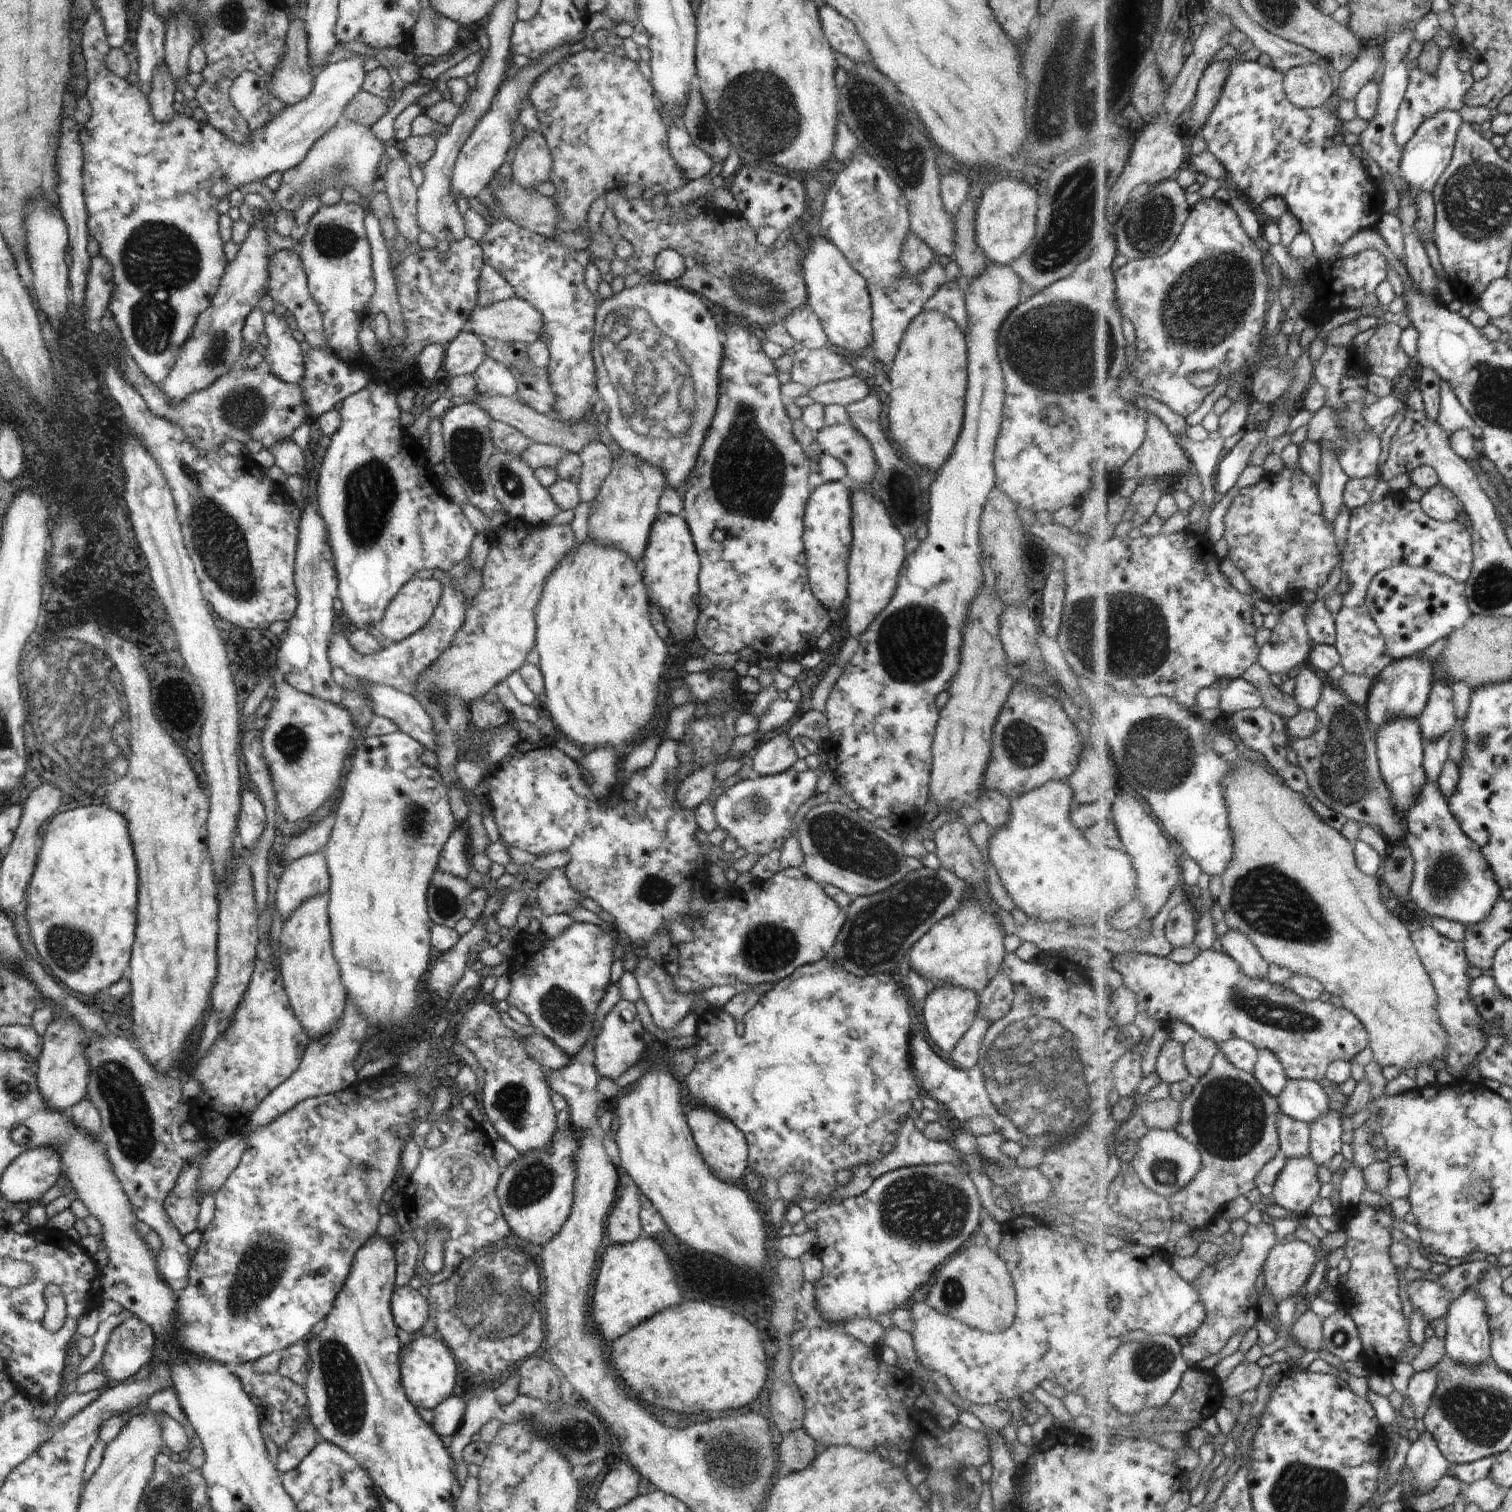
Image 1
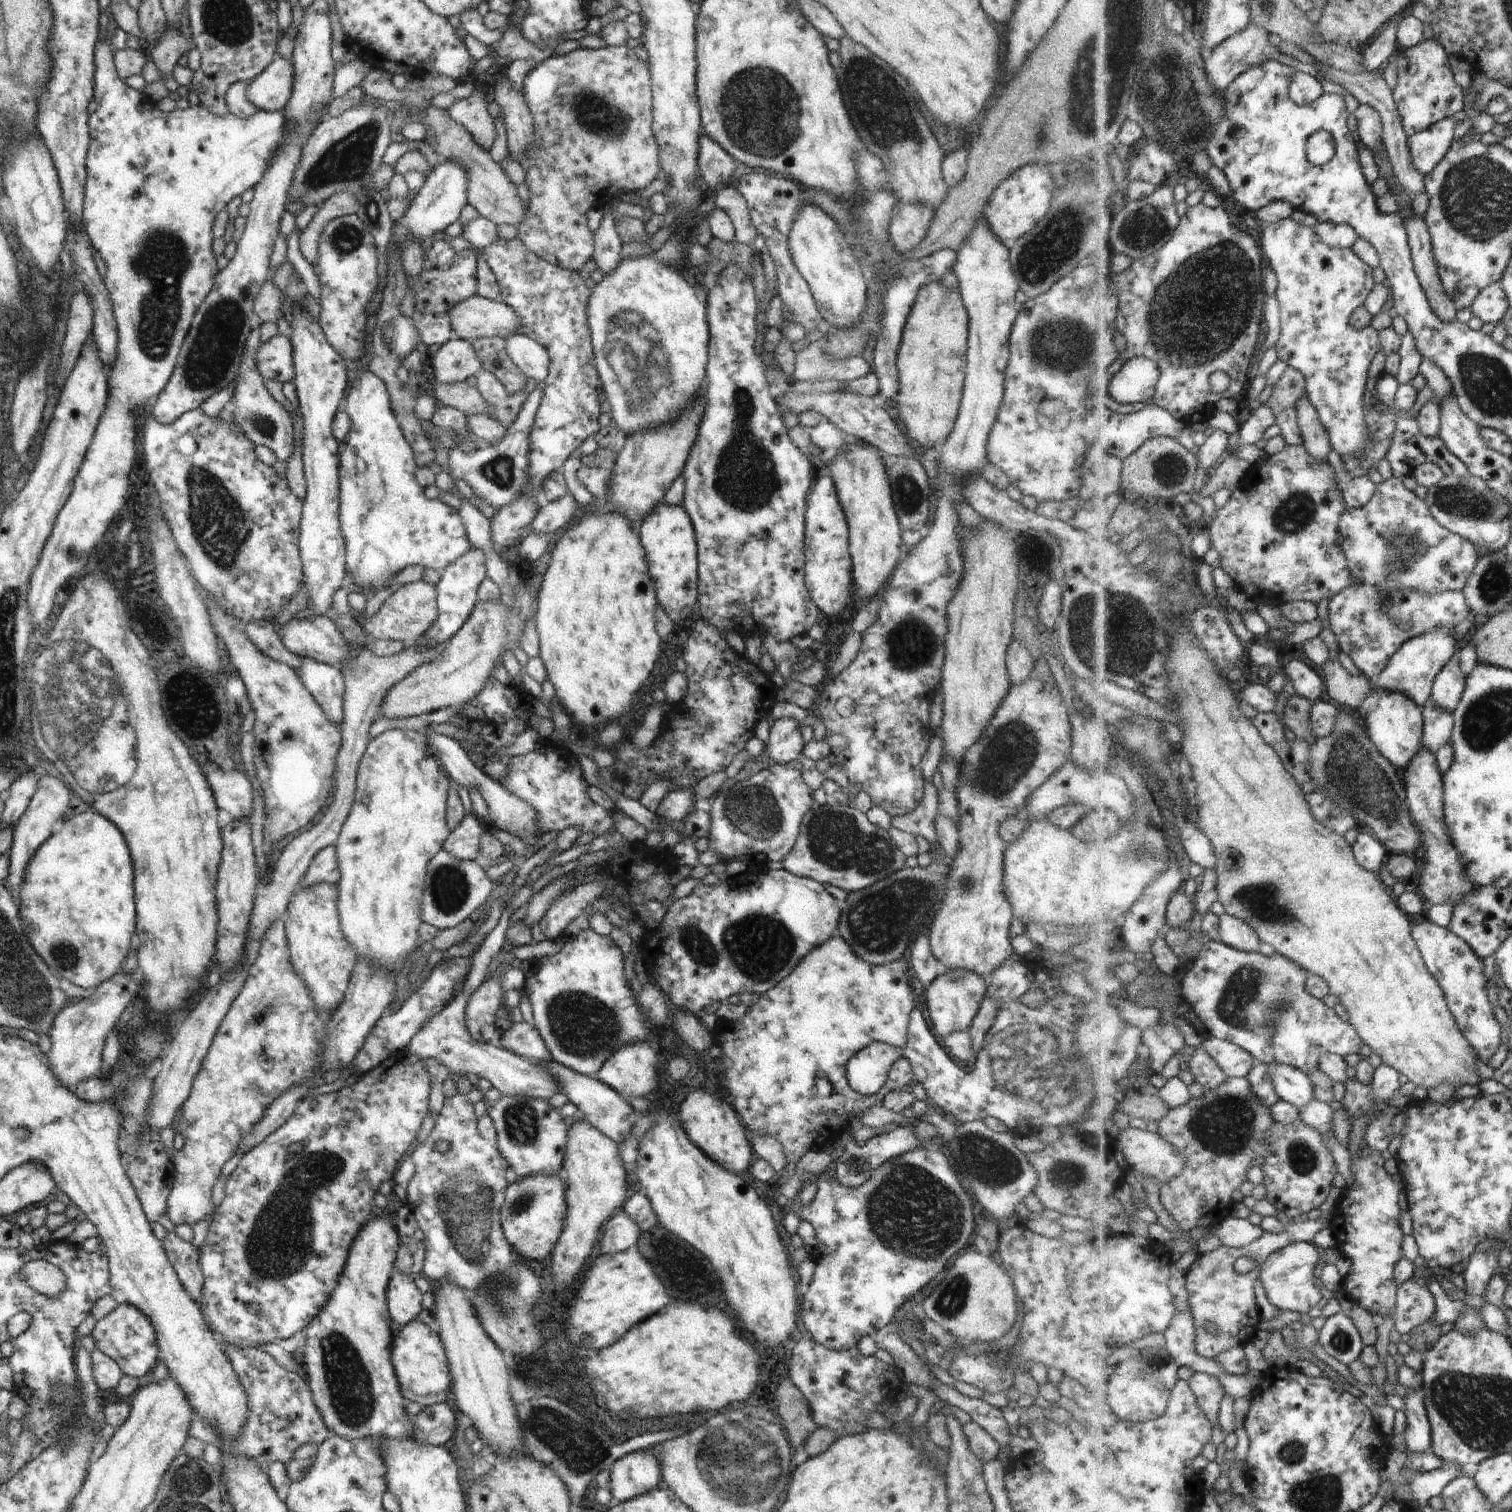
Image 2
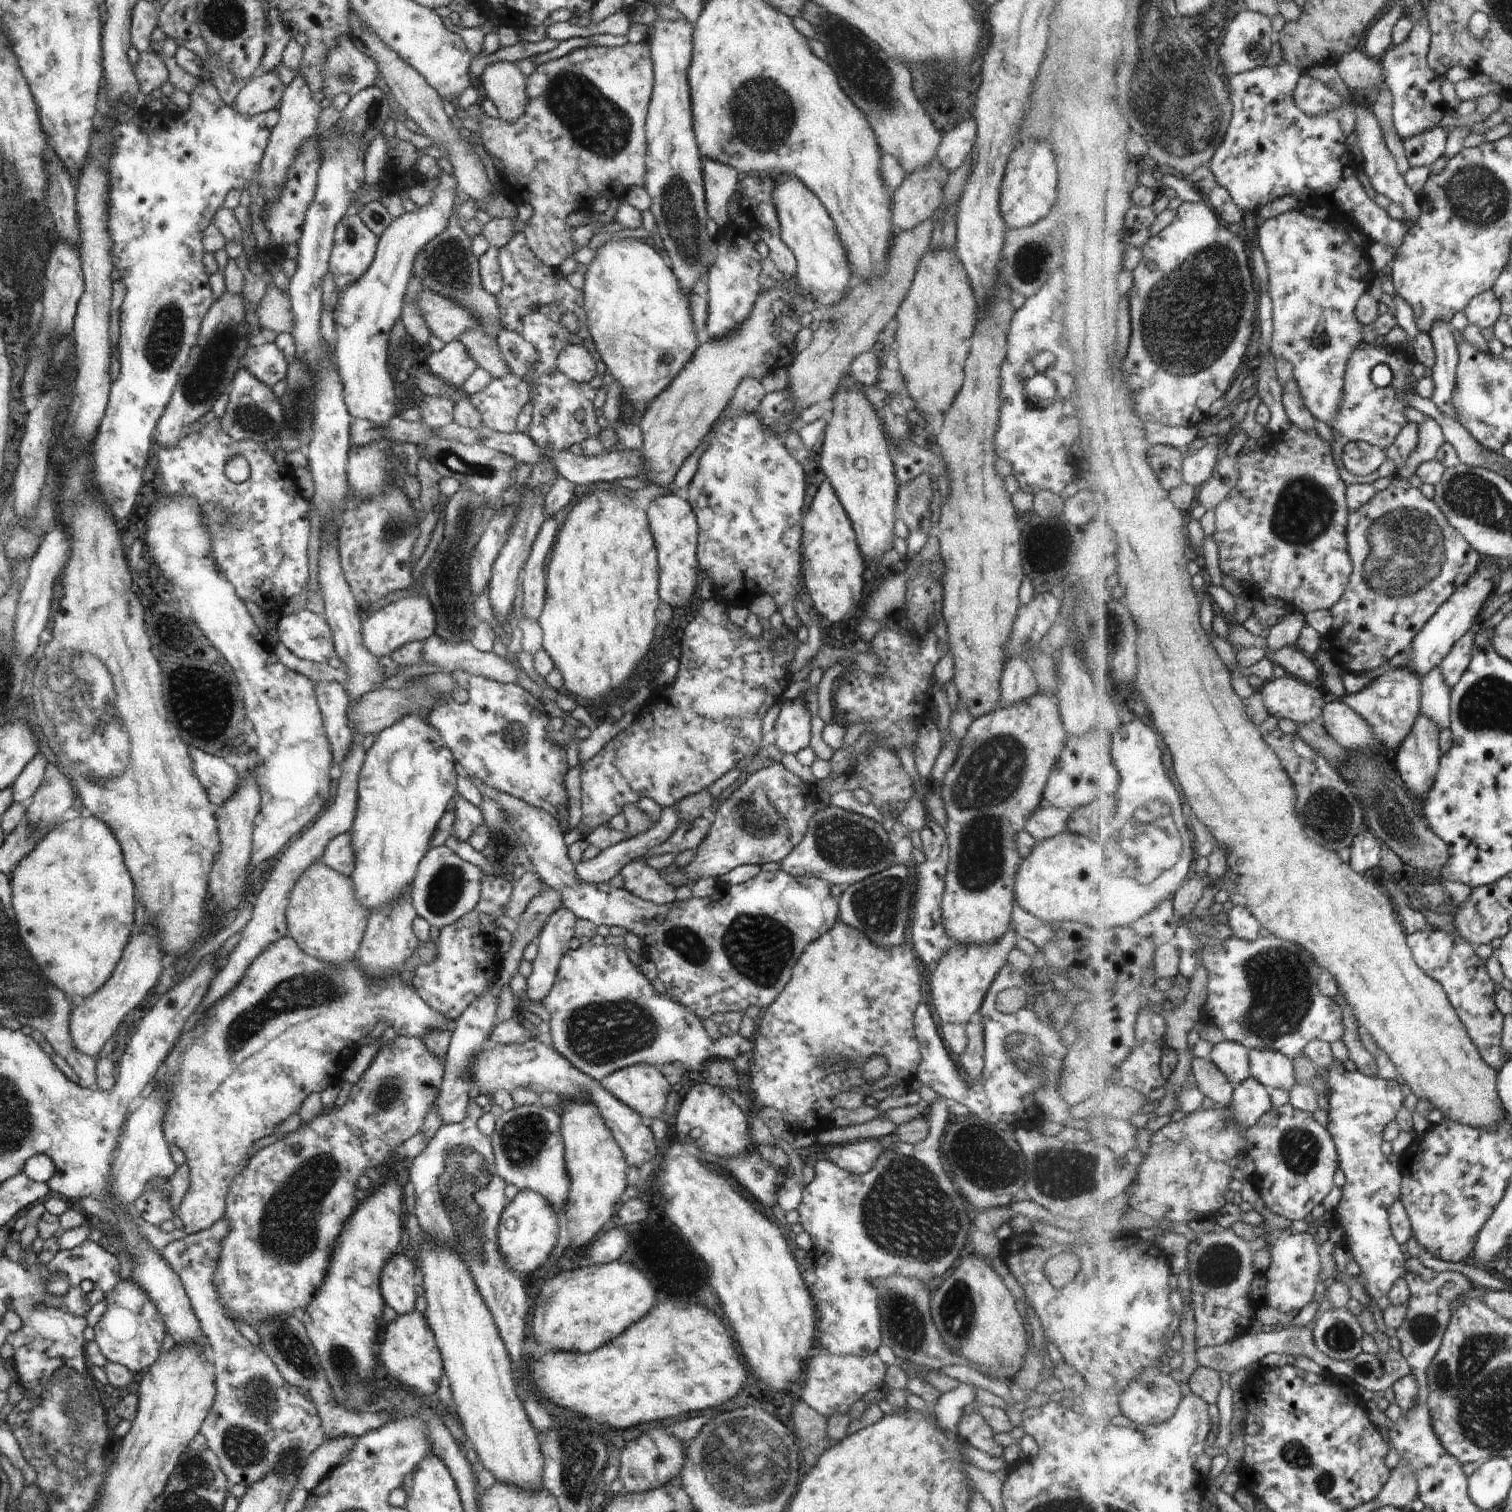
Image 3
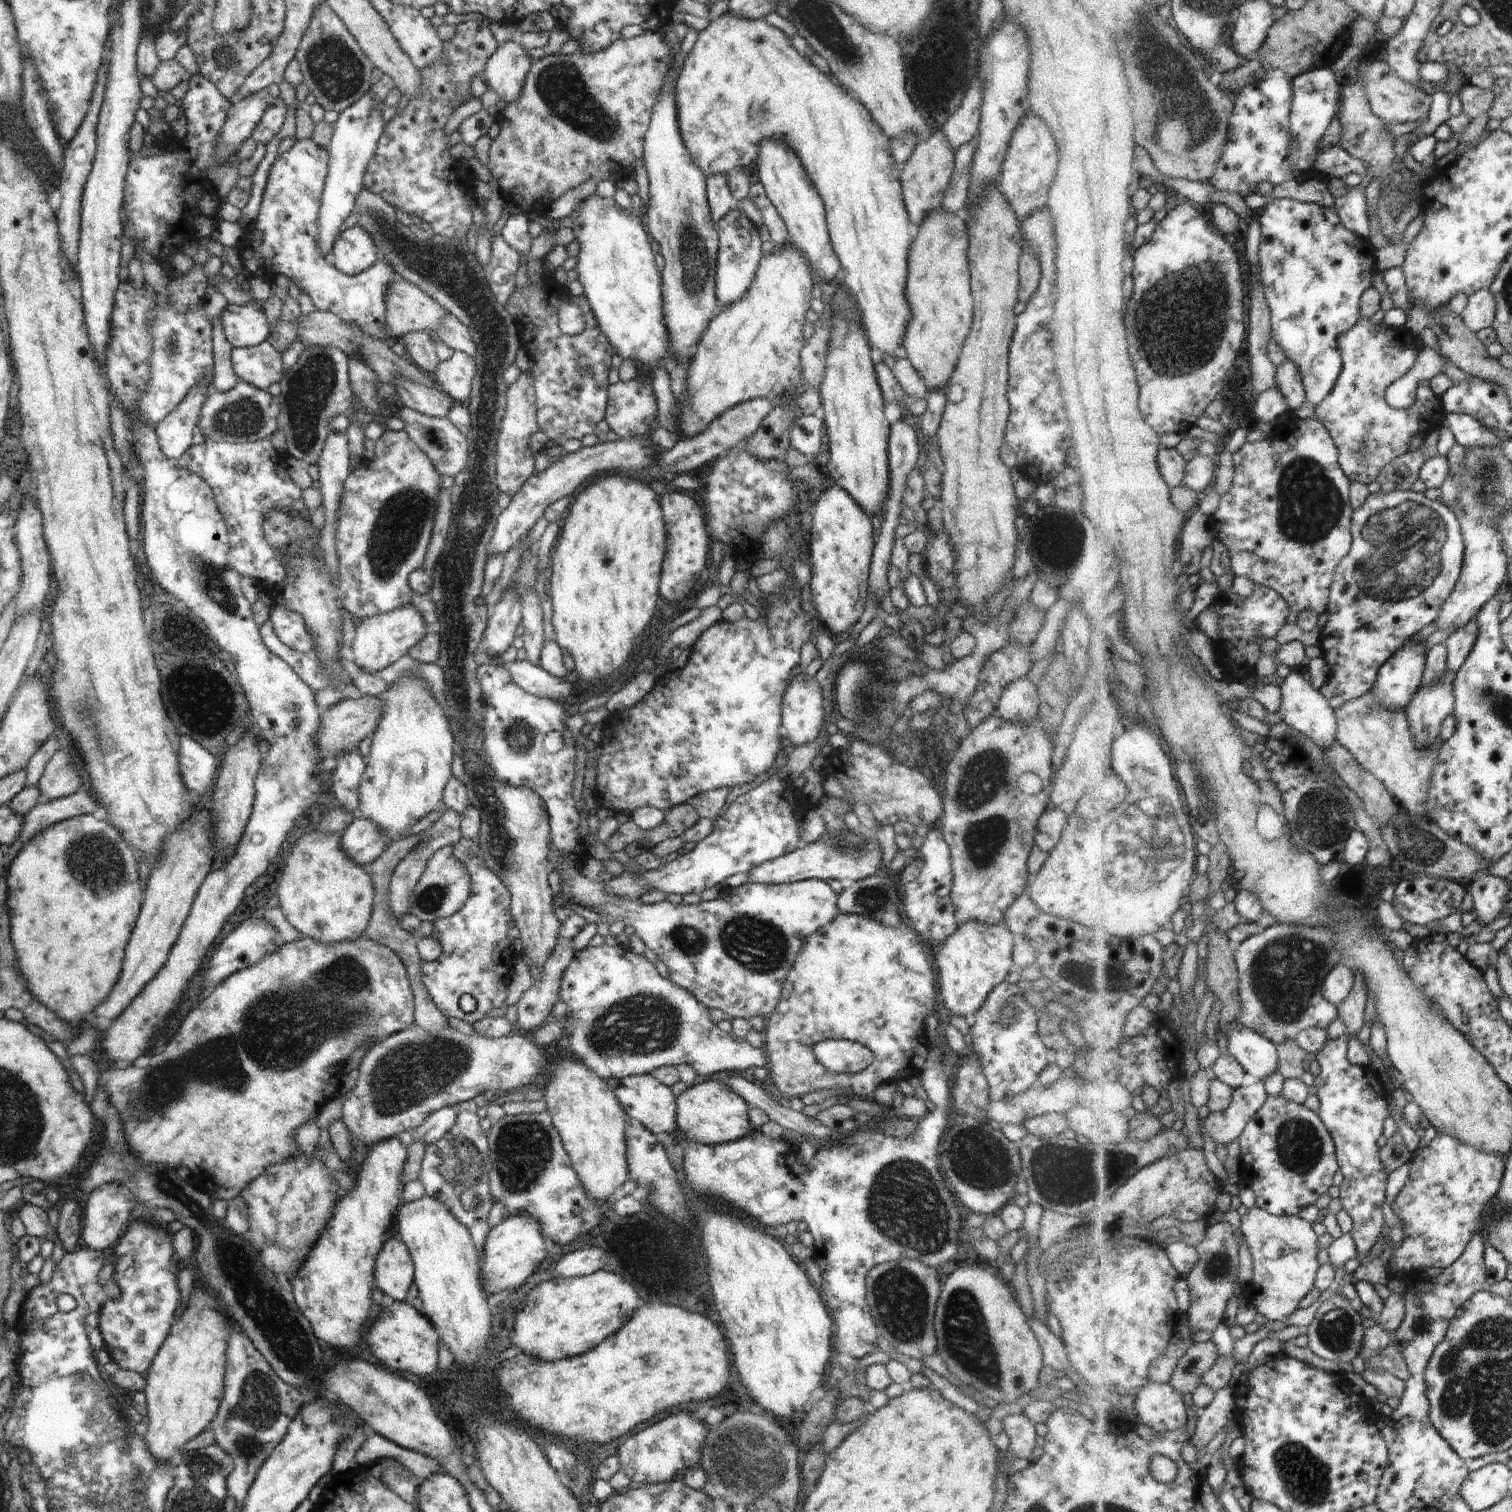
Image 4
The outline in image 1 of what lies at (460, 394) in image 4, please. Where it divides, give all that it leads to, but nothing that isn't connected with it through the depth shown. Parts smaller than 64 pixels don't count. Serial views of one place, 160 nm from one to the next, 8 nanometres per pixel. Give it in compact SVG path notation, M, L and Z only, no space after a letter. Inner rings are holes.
M464 331L445 346L444 356L445 381L460 375L473 375L486 357L483 338Z

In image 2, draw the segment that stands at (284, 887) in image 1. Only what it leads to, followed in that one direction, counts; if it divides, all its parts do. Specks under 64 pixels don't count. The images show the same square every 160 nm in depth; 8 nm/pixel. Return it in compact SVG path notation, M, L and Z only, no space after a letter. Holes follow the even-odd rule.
M334 845L323 848L312 859L301 886L316 883L337 884L340 880L340 869Z

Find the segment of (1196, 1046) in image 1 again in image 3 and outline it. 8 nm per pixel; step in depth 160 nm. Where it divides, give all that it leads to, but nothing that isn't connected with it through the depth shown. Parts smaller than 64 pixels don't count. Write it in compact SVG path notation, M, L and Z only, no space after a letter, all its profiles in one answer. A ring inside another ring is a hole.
M1210 1057L1194 1058L1193 1074L1199 1090L1217 1105L1231 1106L1235 1102L1235 1090L1222 1068Z

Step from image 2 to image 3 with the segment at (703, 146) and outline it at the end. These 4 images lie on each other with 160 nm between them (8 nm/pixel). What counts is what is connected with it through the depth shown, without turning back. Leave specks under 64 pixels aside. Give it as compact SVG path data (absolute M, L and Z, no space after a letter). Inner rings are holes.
M702 157L702 176L707 214L718 229L726 228L732 222L728 206L732 194L739 189L738 172L722 162Z

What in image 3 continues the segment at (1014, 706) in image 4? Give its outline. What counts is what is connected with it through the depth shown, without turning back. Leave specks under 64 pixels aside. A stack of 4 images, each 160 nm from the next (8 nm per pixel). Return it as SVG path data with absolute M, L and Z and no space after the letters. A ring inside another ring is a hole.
M1010 656L1000 680L1000 707L1018 704L1038 692L1036 678L1024 658Z

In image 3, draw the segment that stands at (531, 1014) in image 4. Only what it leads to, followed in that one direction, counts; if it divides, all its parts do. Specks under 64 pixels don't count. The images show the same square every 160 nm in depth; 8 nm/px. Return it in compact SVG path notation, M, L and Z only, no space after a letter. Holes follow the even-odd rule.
M565 907L558 909L543 925L542 931L539 935L538 942L538 956L534 959L532 963L532 972L528 976L526 982L526 992L524 992L524 1003L534 1000L534 1002L540 1002L548 996L552 984L554 984L554 978L556 978L556 970L560 965L560 960L562 956L569 952L570 942L572 938L575 938L576 934L575 923L577 917Z

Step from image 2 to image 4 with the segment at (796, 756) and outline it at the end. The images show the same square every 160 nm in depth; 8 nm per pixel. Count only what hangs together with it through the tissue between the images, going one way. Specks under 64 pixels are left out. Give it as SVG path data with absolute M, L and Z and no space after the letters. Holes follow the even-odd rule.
M797 671L796 678L789 680L784 697L782 698L782 735L788 738L794 747L810 744L818 736L822 723L825 721L823 711L822 688L813 678Z

